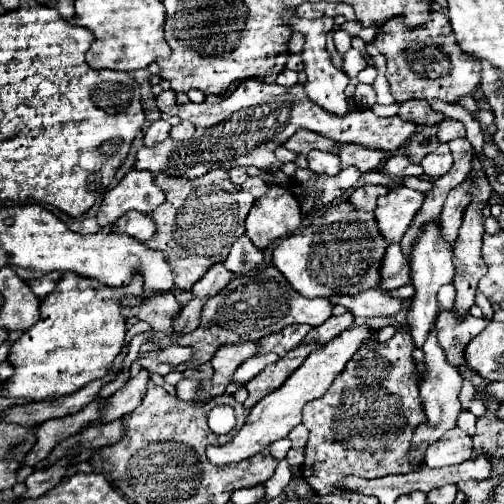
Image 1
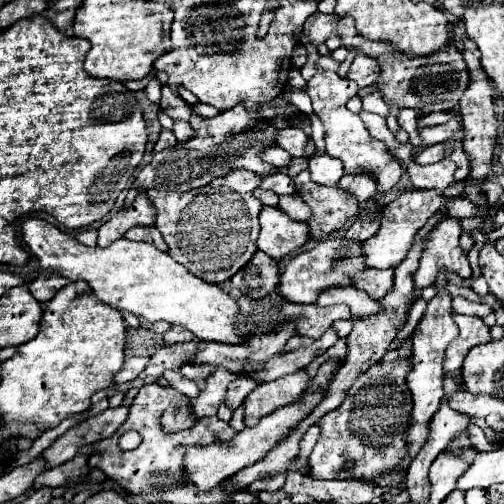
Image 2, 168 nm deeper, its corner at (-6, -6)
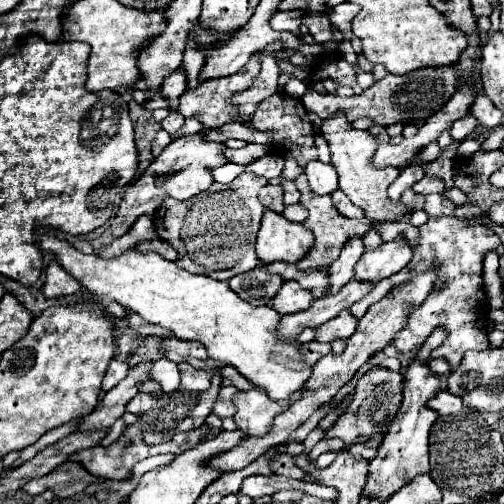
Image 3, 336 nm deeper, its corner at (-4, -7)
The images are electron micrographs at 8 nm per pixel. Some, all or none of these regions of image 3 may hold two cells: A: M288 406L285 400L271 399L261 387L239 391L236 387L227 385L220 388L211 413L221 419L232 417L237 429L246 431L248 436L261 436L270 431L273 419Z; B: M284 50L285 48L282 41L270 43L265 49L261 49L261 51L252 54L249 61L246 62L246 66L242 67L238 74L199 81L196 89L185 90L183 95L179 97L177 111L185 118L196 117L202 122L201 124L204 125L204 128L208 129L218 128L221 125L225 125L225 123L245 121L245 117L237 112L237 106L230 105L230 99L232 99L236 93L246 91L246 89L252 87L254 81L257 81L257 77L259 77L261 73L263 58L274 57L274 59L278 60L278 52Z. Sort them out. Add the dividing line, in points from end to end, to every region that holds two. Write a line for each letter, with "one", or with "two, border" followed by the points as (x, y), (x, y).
A: two, border (238, 390), (232, 398), (235, 406), (233, 418)
B: one

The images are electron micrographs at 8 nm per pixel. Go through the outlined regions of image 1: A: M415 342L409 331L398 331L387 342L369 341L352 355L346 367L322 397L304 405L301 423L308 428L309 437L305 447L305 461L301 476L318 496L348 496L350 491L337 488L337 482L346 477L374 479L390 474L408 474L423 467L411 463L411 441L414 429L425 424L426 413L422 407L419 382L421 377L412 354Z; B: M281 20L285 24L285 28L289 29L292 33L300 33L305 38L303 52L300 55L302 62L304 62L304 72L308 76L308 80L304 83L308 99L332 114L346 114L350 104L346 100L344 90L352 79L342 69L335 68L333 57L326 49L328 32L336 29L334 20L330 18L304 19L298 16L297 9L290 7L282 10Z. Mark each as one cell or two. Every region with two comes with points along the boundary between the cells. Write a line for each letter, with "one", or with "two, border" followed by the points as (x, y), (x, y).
A: one
B: one

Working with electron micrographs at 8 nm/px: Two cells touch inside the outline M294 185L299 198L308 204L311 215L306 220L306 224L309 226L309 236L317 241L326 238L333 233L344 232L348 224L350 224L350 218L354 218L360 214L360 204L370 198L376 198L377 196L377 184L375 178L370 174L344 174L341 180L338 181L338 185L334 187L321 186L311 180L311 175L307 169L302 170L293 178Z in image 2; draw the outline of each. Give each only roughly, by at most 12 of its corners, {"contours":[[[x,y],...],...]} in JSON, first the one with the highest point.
{"contours":[[[307,169],[293,178],[308,204],[309,236],[344,232],[359,202],[337,186],[321,186]],[[344,174],[337,188],[359,205],[377,196],[377,184],[370,174]]]}

